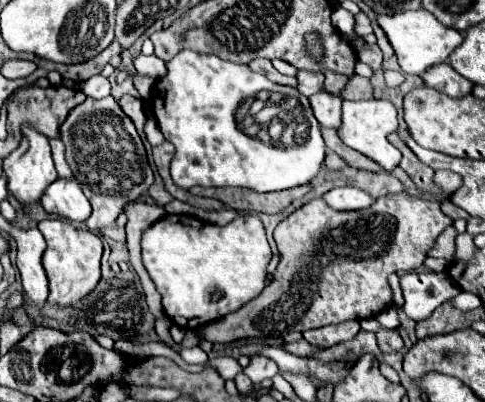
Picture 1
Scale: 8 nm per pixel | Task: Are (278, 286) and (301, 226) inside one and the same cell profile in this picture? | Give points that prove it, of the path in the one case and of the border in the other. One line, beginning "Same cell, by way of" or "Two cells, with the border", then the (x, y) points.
Same cell, by way of (294, 256)

